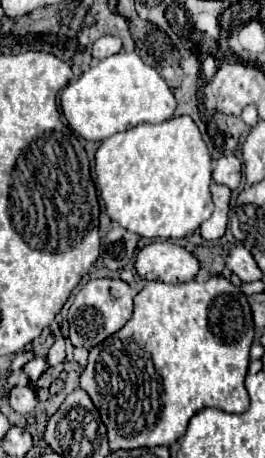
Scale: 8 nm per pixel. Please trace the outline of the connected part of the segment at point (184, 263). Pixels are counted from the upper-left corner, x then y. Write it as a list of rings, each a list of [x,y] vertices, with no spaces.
[[[152,241],[138,251],[136,271],[146,281],[186,283],[198,275],[200,265],[198,259],[178,243]]]

